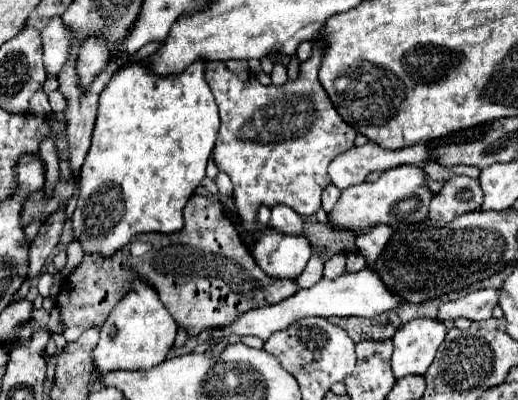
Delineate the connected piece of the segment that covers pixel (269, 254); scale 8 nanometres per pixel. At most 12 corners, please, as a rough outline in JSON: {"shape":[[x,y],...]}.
{"shape":[[267,227],[253,245],[271,277],[299,277],[313,253],[305,235]]}

